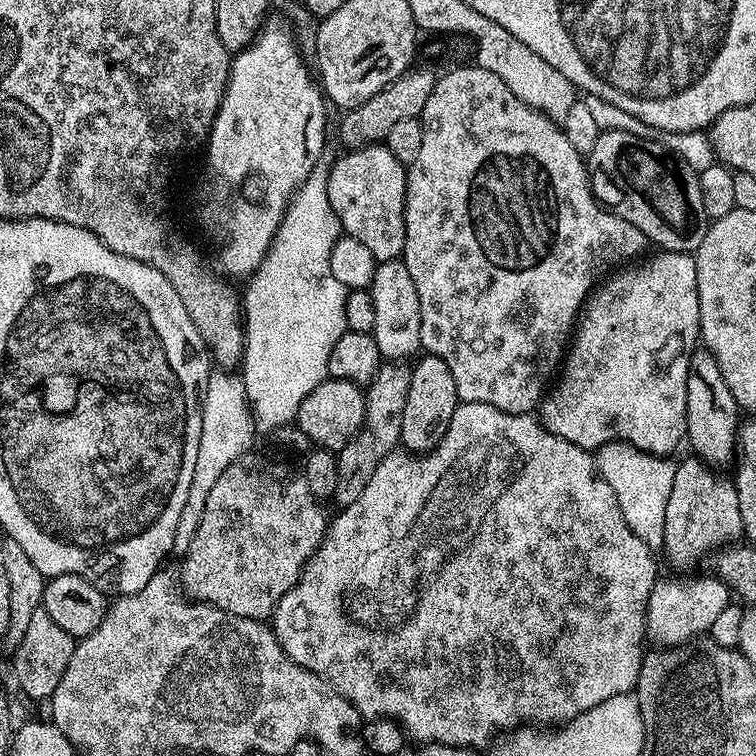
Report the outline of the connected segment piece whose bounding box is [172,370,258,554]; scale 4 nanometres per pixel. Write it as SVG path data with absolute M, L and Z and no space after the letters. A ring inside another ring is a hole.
M232 370L216 371L209 375L208 383L202 389L202 438L198 446L198 462L194 462L194 482L190 482L190 494L186 494L186 506L182 506L182 518L178 518L178 530L172 543L172 552L176 554L188 551L198 524L202 522L202 510L206 510L206 497L214 487L214 482L218 482L226 466L253 447L252 439L258 436L243 379L237 373L235 376Z

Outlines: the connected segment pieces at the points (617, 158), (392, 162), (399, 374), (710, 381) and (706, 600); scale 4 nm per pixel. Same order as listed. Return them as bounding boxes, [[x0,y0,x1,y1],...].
[[586,130,710,254],[328,143,406,262],[334,362,411,506],[686,346,742,470],[646,576,730,646]]

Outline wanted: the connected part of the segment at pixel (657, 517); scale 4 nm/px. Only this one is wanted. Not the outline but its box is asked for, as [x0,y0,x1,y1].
[595,440,676,549]

